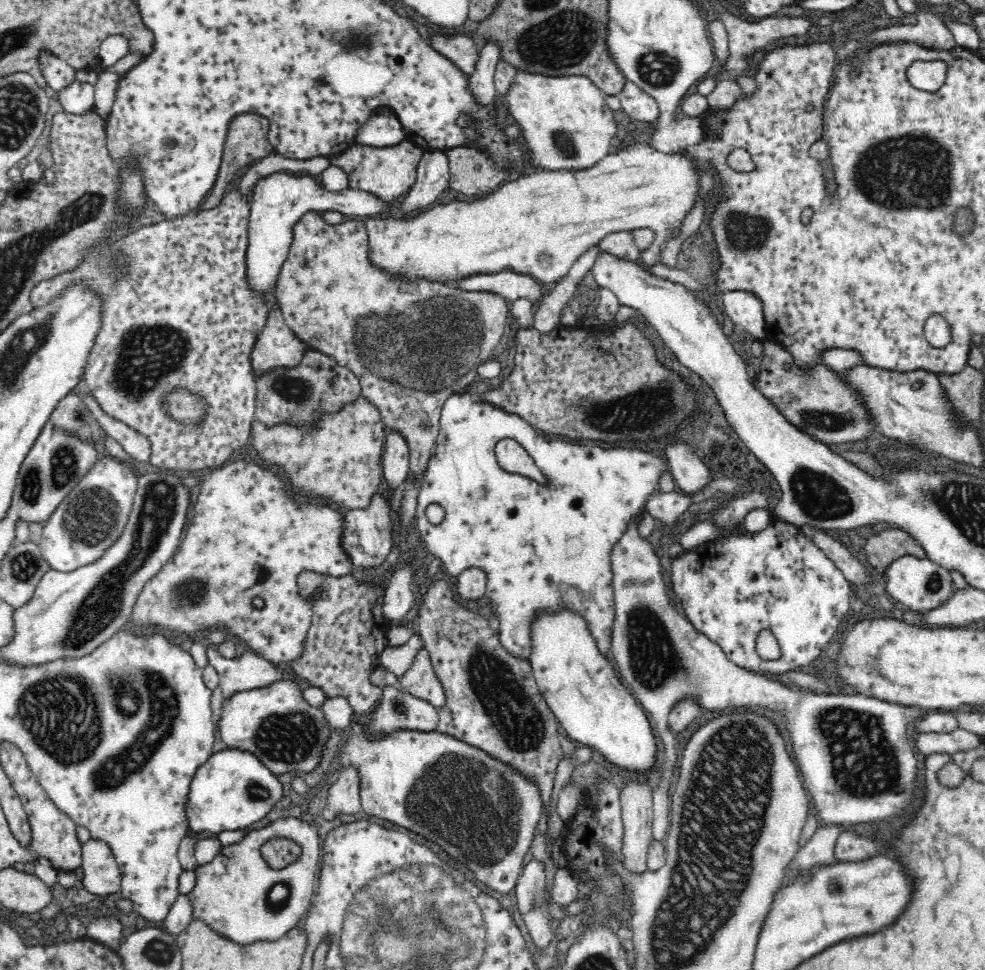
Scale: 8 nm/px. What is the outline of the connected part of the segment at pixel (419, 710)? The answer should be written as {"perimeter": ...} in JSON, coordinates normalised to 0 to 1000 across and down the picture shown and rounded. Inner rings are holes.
{"perimeter":[[[392,705],[386,728],[376,735],[379,746],[387,753],[443,754],[447,732],[412,713]]]}

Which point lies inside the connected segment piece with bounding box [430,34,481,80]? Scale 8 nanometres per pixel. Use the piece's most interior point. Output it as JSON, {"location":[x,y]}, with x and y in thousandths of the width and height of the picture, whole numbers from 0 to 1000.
{"location":[468,54]}

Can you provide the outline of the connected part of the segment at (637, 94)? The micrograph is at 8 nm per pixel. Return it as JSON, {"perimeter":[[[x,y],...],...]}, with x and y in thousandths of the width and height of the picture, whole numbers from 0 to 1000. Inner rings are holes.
{"perimeter":[[[636,87],[626,97],[629,103],[630,112],[636,115],[636,120],[646,128],[652,126],[668,126],[671,122],[671,113],[667,103],[654,95],[644,87]]]}

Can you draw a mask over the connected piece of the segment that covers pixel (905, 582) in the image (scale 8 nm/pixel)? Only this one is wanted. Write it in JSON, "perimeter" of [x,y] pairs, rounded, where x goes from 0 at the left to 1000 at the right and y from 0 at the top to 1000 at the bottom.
{"perimeter":[[[926,571],[911,575],[898,592],[901,610],[913,621],[913,625],[925,629],[944,629],[955,625],[964,616],[970,605],[962,586],[940,573],[932,575]]]}

